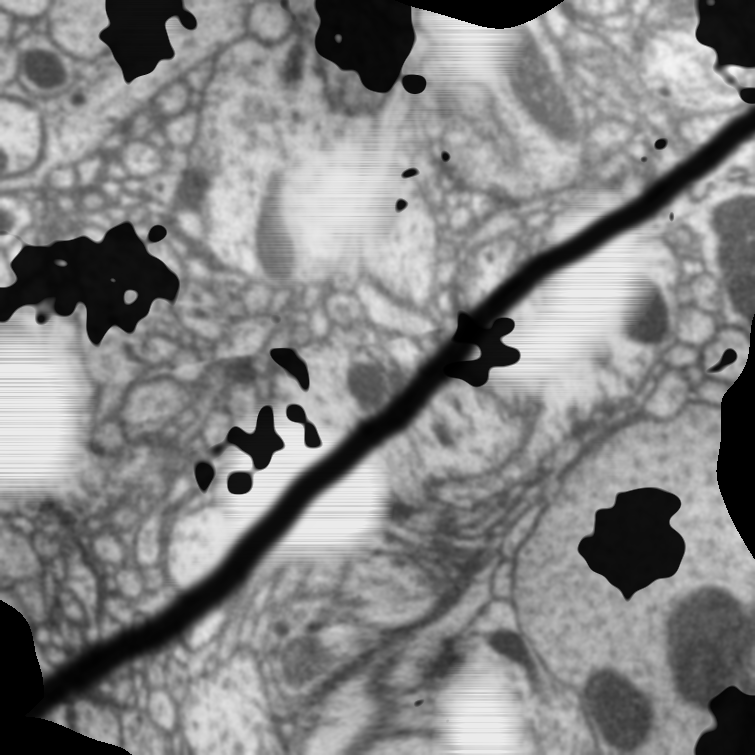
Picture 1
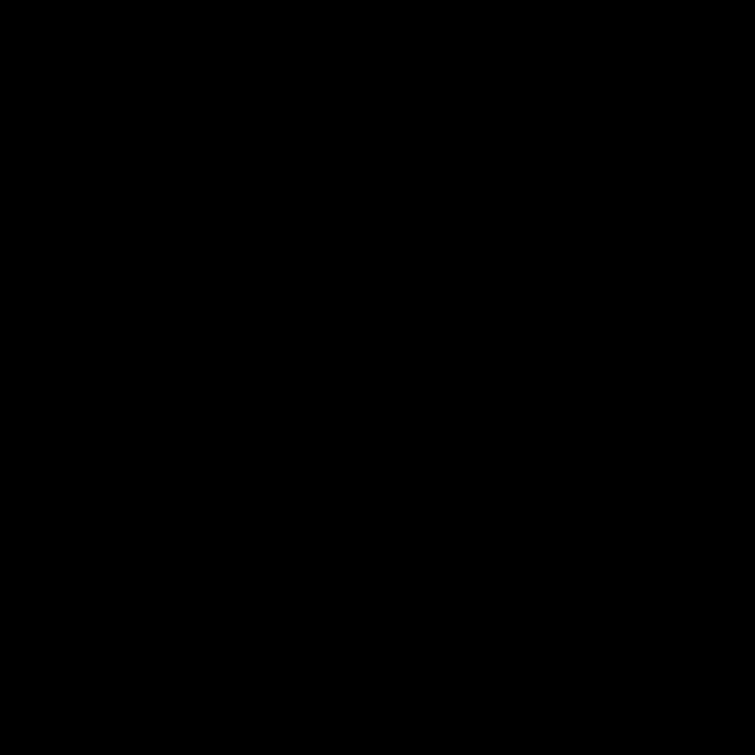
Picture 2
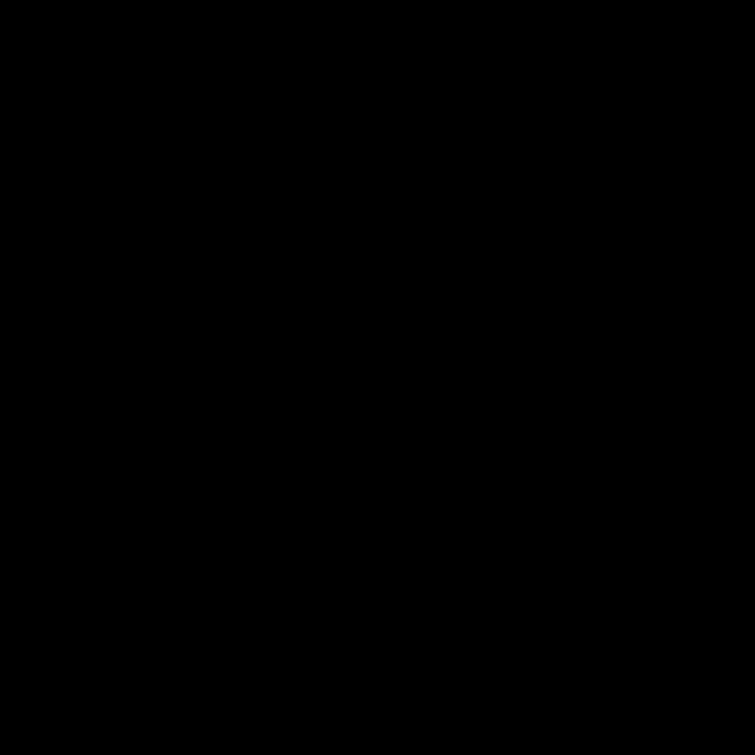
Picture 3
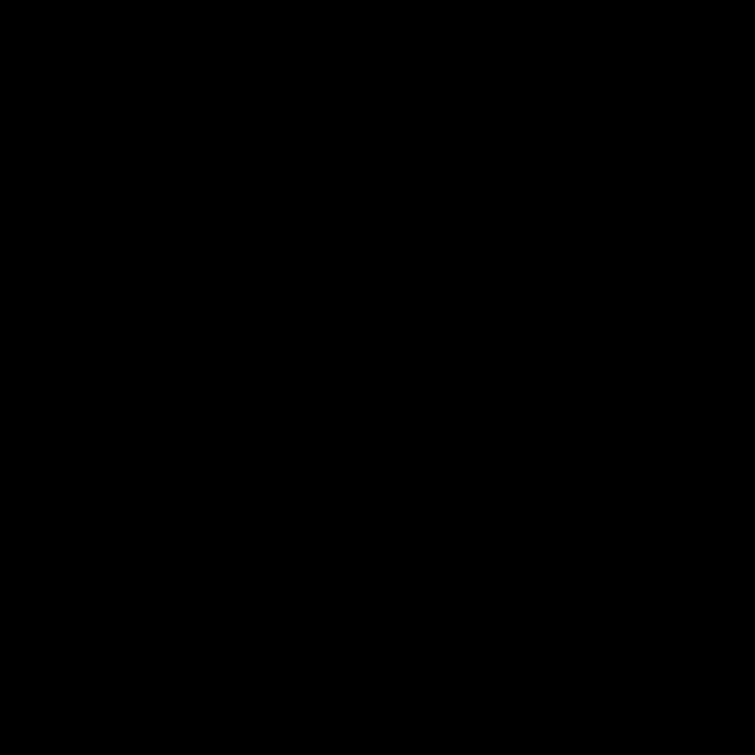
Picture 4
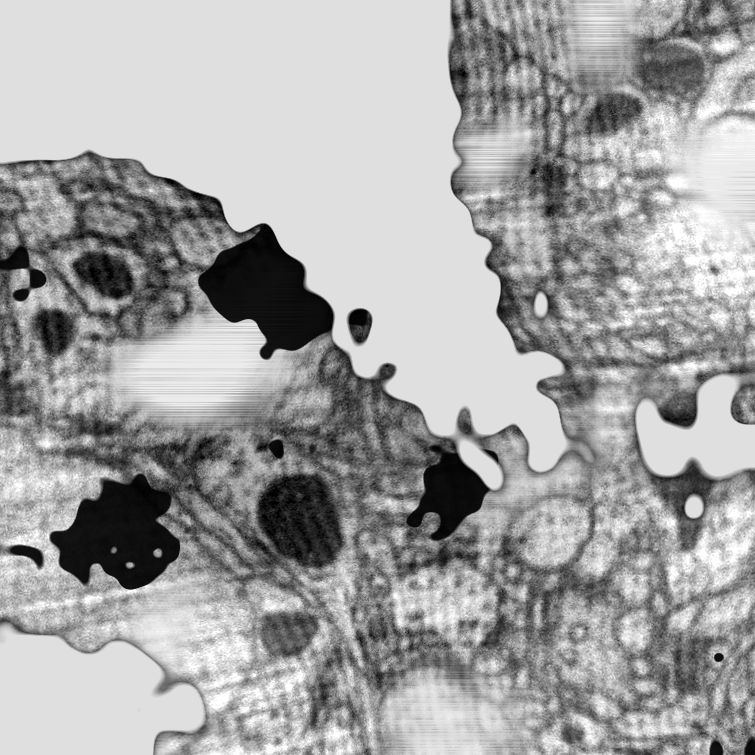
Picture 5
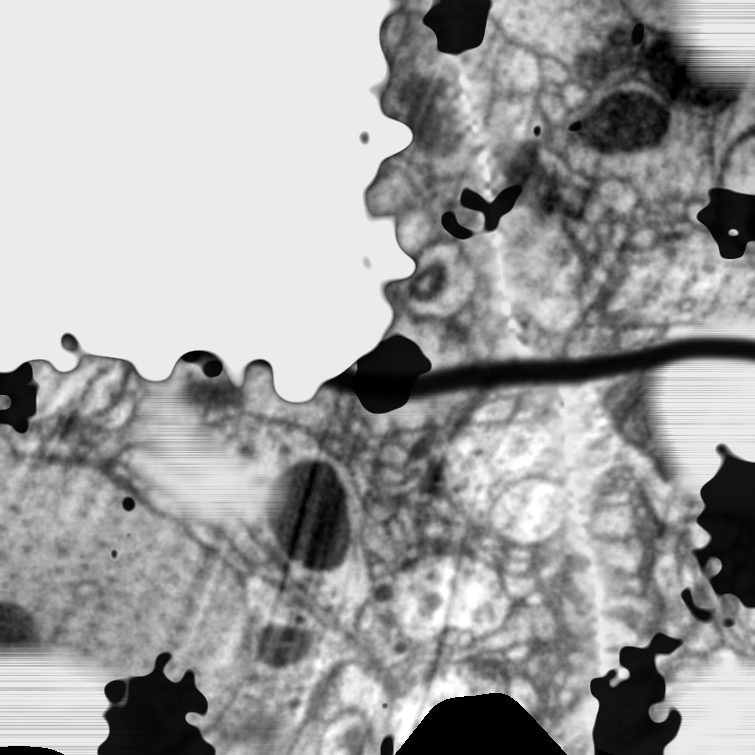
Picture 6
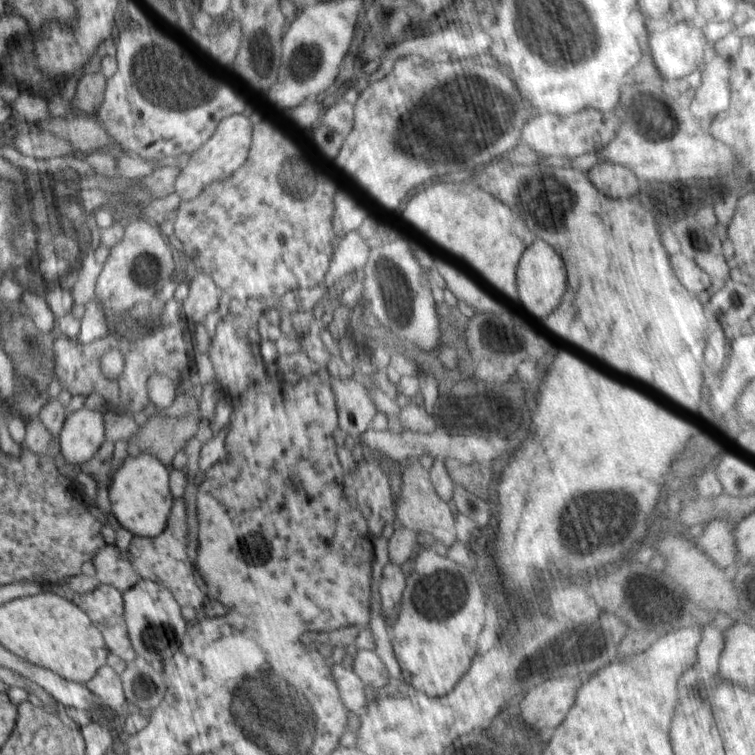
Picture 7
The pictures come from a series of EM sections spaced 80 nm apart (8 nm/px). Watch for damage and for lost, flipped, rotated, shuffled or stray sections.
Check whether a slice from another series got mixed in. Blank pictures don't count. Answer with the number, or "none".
7

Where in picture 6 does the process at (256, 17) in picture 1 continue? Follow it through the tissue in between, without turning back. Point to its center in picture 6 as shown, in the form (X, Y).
(518, 68)

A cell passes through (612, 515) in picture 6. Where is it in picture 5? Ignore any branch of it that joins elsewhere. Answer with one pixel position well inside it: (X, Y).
(634, 587)

